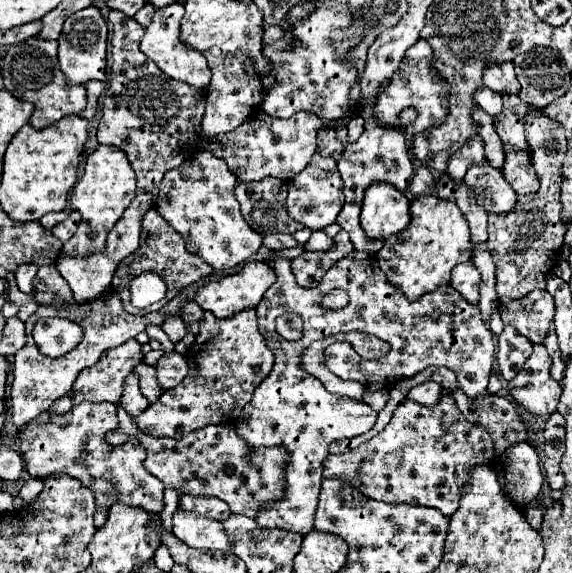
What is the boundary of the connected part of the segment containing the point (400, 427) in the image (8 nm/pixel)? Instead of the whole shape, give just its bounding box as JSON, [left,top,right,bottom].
[324,395,496,517]

